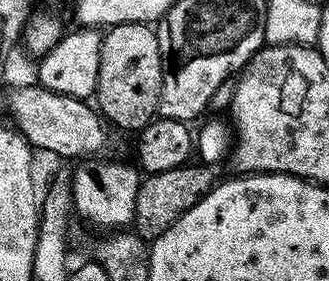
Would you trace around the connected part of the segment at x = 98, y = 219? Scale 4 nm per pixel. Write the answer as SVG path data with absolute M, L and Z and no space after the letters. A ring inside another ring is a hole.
M91 156L80 161L75 171L70 171L71 201L76 215L80 214L87 222L95 226L104 226L104 231L115 232L120 228L127 228L135 221L135 205L137 204L137 188L141 181L141 174L134 165L126 166L123 162L102 162L102 157Z

